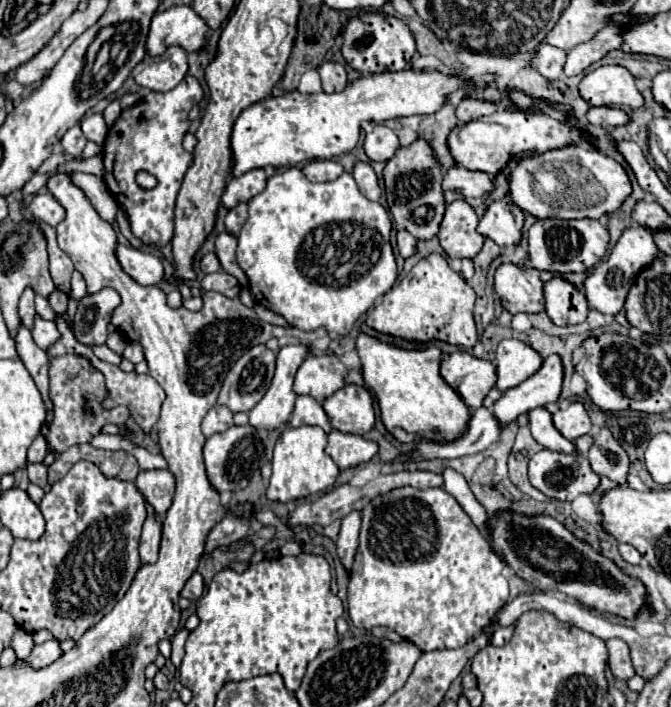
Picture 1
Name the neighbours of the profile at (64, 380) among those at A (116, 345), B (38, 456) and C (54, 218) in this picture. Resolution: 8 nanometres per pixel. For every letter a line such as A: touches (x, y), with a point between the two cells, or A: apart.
A: apart
B: touches (45, 443)
C: apart

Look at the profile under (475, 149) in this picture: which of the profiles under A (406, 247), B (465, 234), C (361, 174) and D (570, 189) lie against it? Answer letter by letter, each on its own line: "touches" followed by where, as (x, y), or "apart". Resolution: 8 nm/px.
A: apart
B: apart
C: apart
D: touches (553, 148)

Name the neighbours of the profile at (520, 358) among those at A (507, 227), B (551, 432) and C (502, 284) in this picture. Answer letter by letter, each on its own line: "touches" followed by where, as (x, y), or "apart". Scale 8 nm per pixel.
A: apart
B: apart
C: apart

